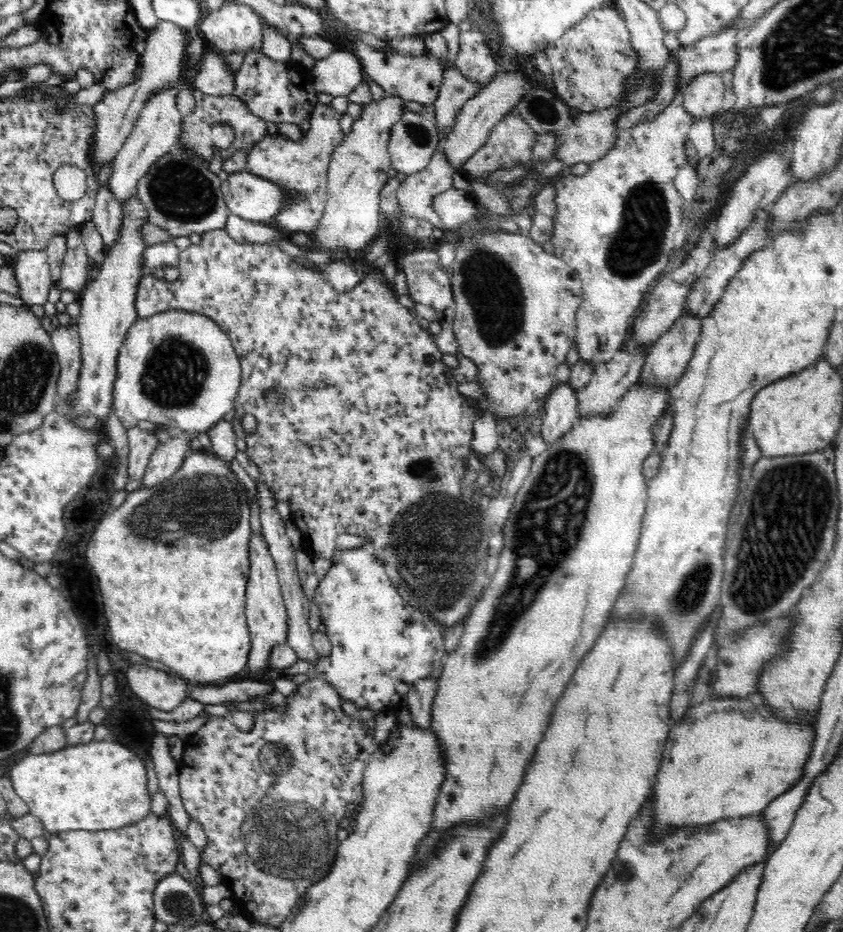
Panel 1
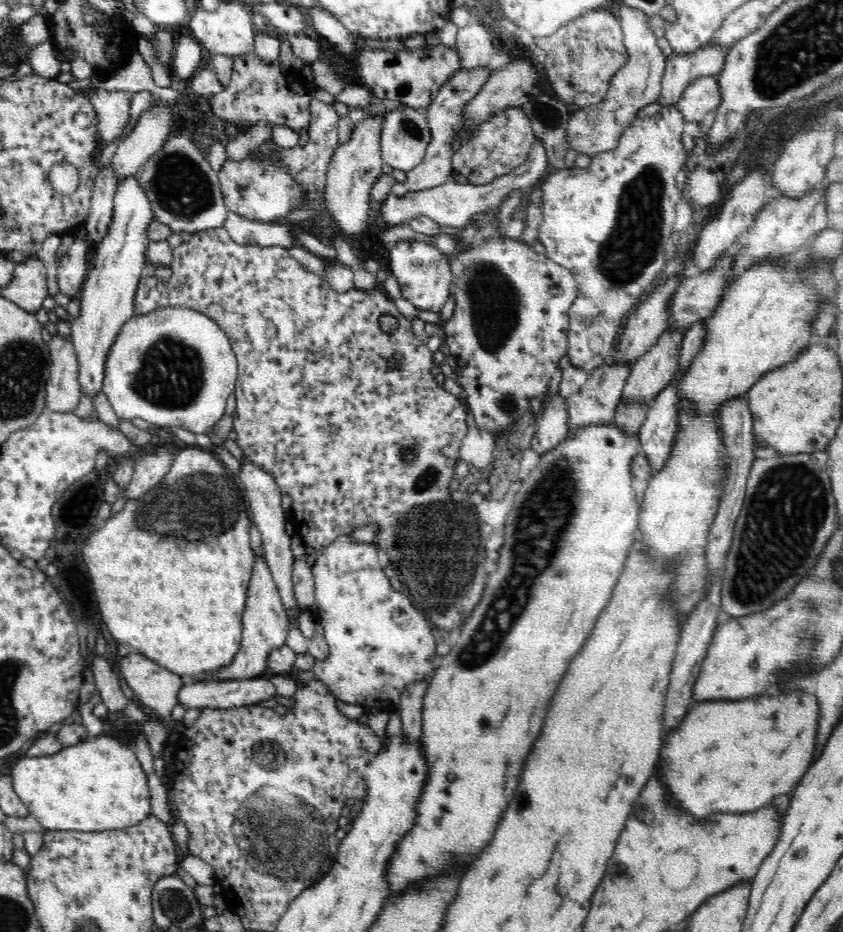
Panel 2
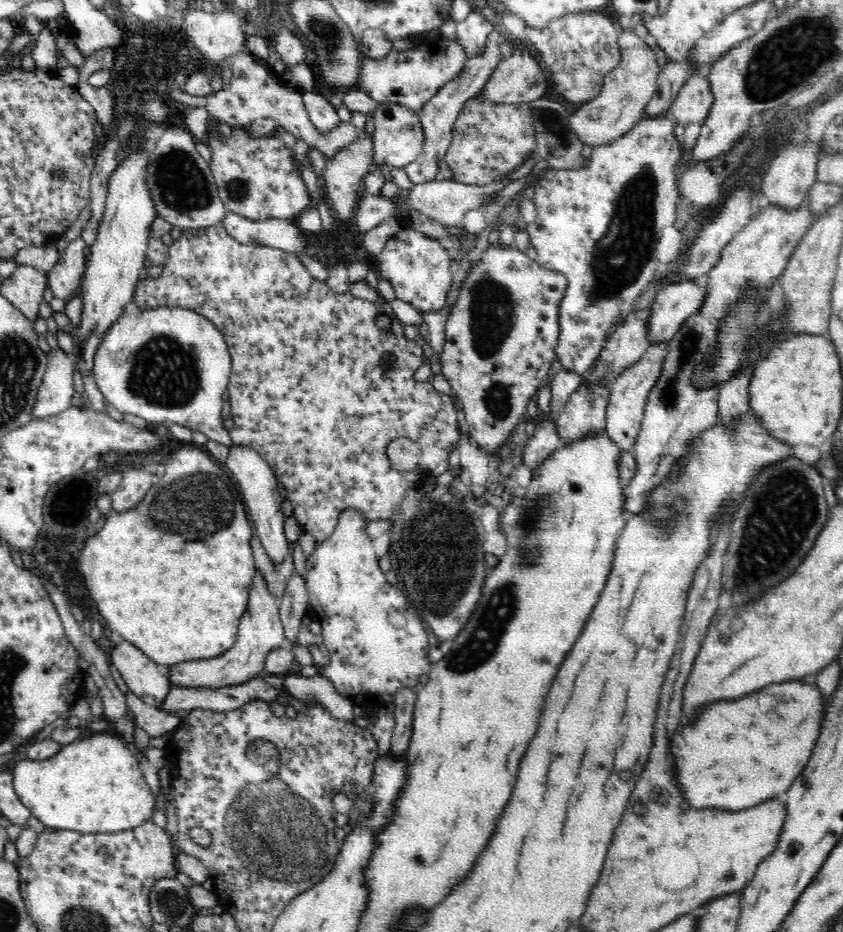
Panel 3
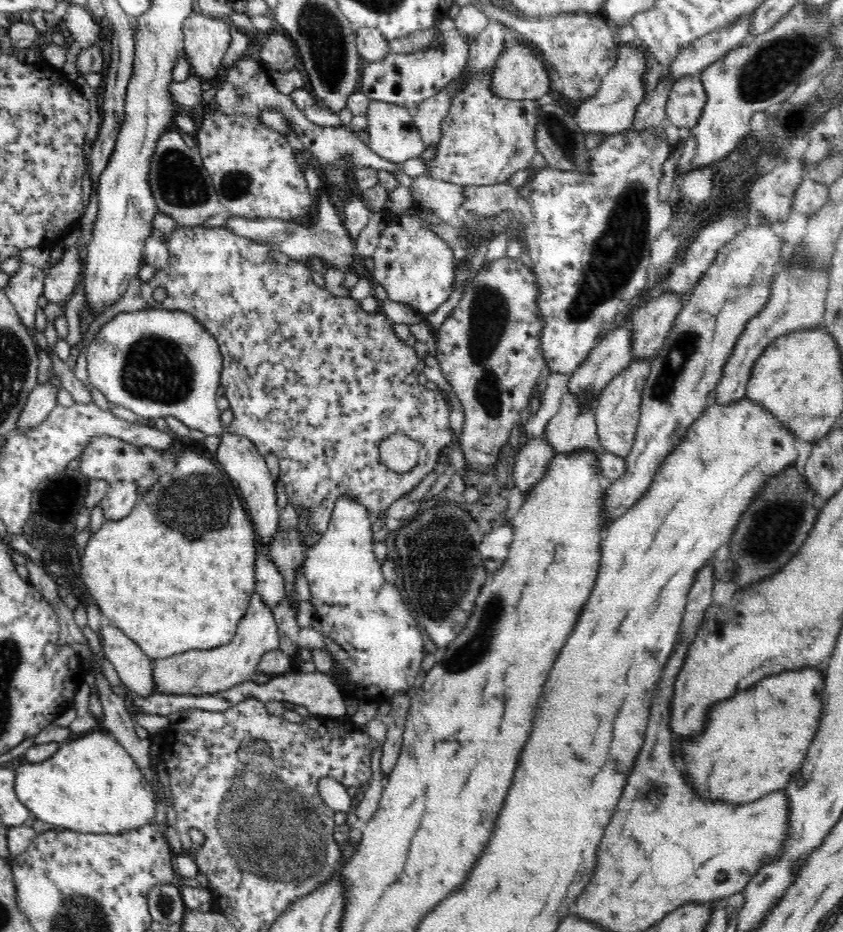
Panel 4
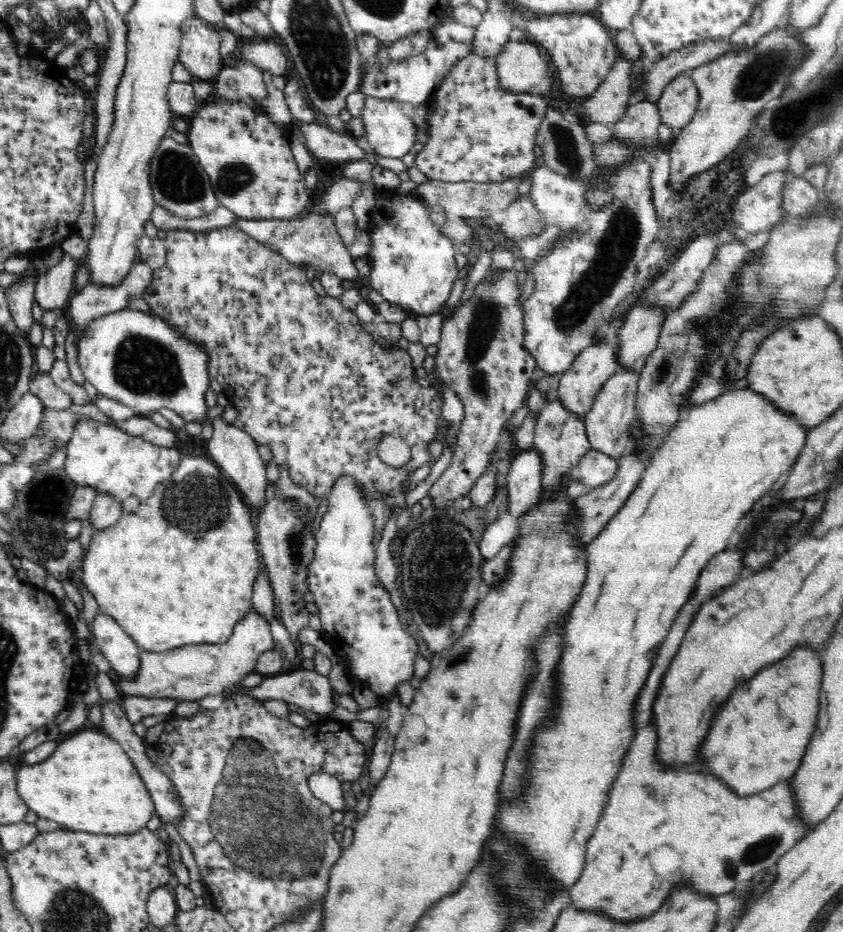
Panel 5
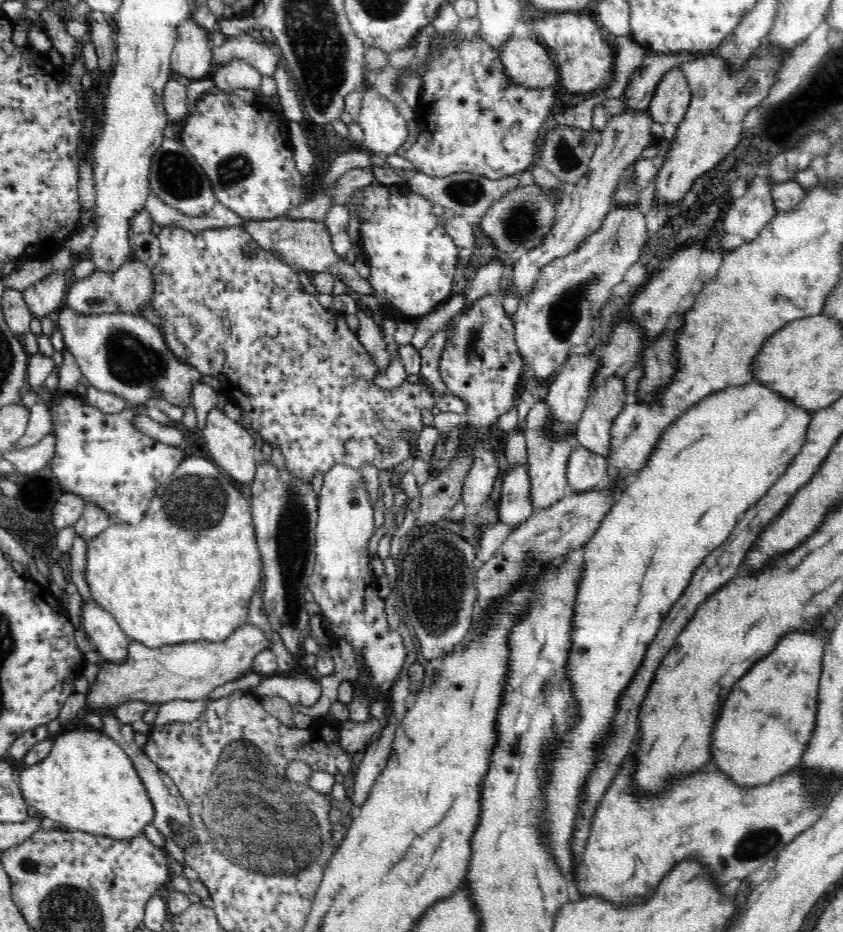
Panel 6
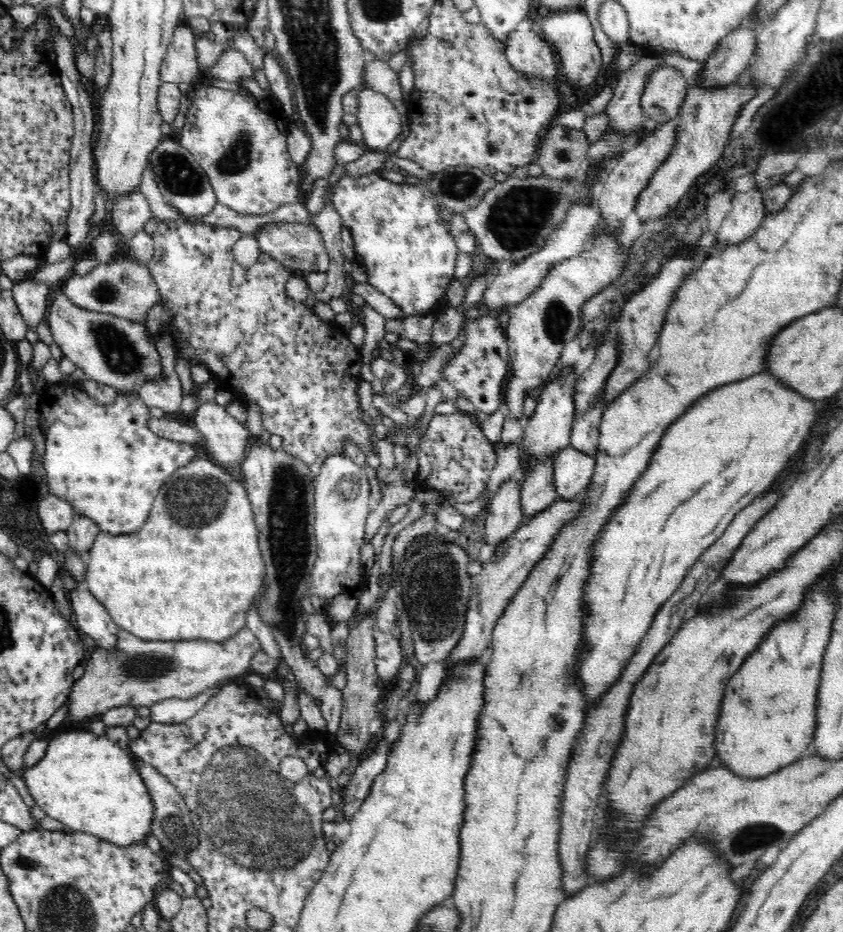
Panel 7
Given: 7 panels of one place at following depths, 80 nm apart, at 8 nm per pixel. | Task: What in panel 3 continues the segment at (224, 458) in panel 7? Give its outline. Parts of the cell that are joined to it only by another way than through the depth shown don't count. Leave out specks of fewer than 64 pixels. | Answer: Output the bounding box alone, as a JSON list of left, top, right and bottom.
[224,444,290,565]

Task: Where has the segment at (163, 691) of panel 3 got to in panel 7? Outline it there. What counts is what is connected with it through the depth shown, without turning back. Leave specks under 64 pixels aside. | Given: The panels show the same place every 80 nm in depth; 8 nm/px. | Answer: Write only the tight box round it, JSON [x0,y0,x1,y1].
[67,587,118,650]

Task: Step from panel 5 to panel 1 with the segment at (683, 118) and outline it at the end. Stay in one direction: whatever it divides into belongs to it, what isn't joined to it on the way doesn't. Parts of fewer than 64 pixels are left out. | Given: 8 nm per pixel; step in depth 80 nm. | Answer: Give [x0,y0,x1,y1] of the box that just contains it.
[682,72,726,120]

